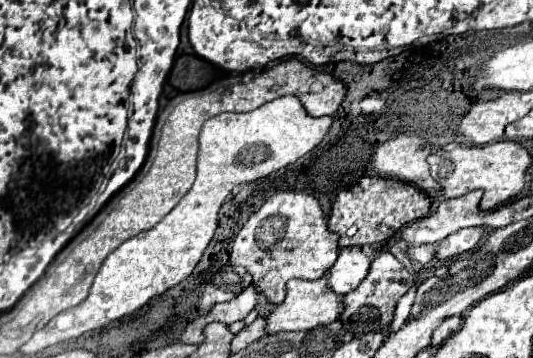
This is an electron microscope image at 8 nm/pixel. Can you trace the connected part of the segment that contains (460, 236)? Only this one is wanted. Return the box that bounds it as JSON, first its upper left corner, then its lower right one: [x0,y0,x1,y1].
[434,228,482,260]

